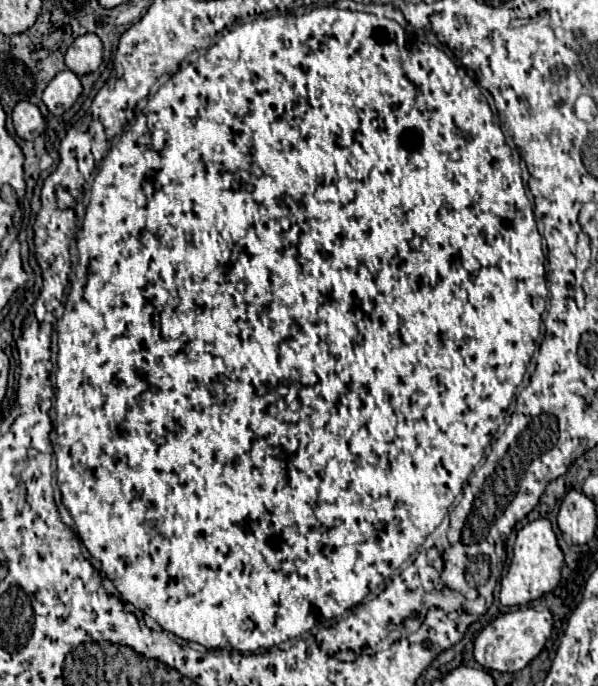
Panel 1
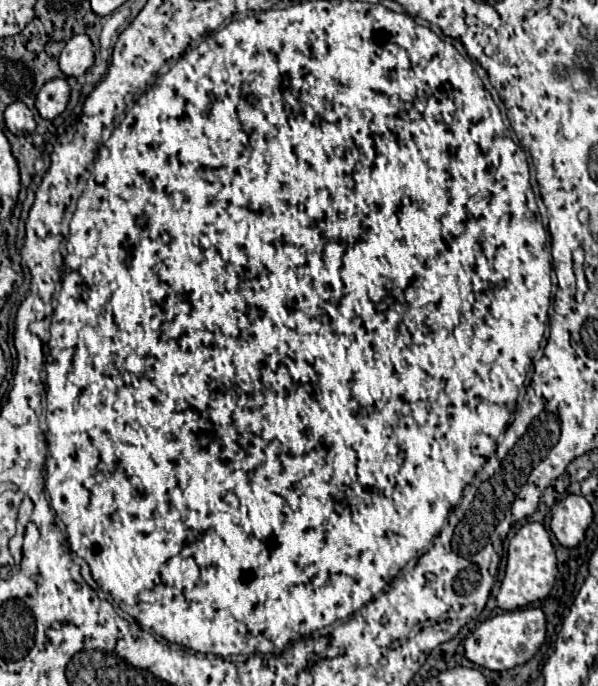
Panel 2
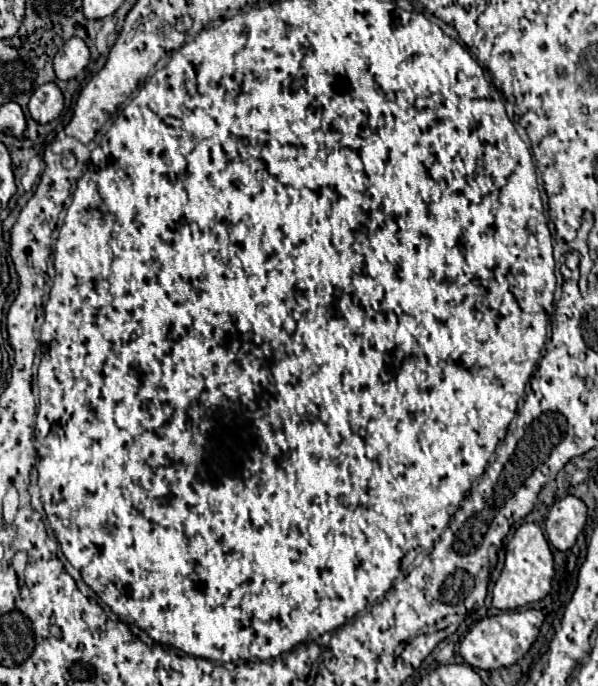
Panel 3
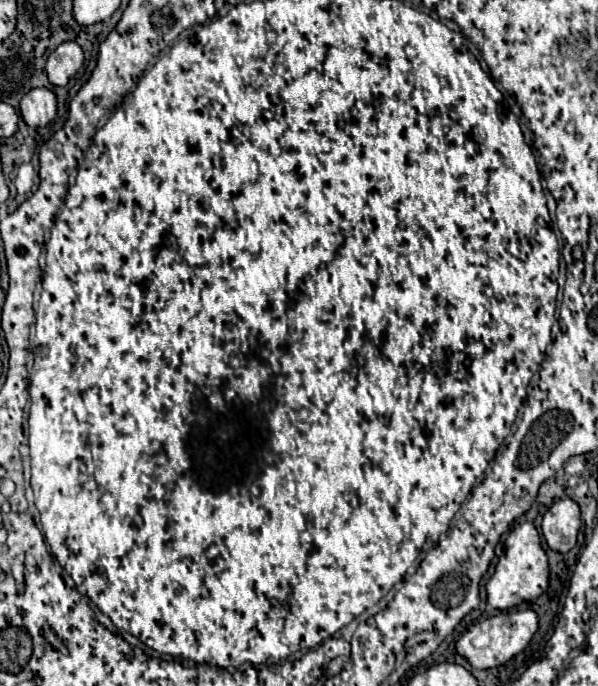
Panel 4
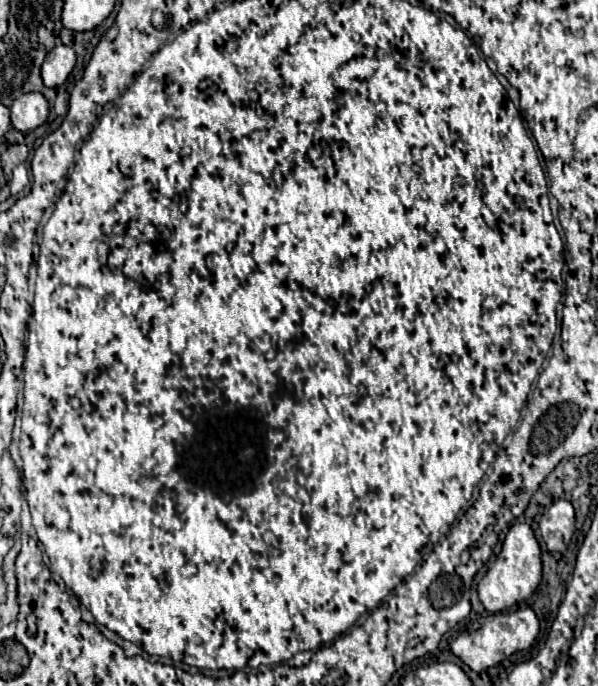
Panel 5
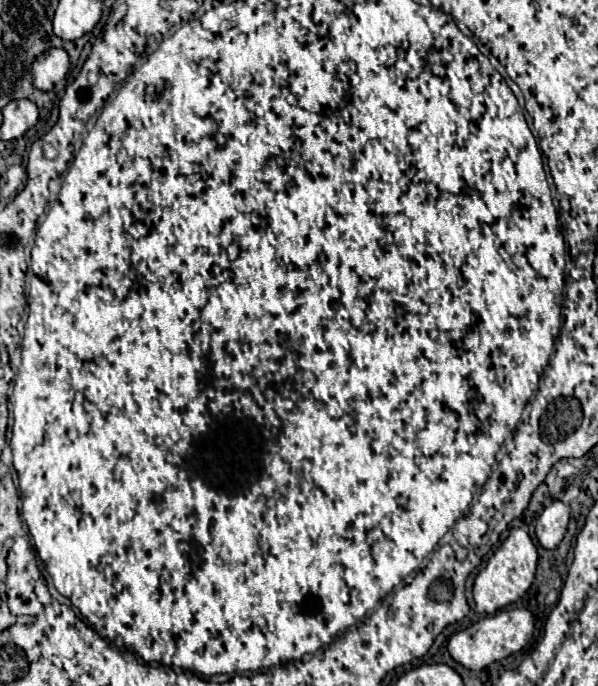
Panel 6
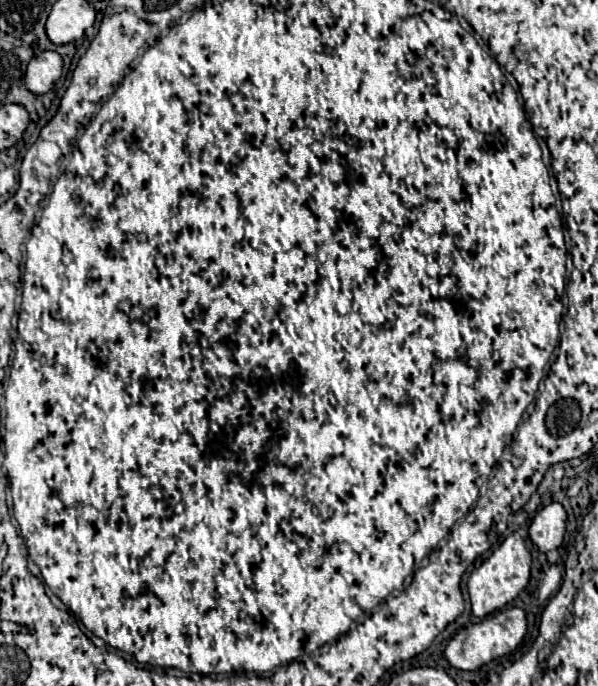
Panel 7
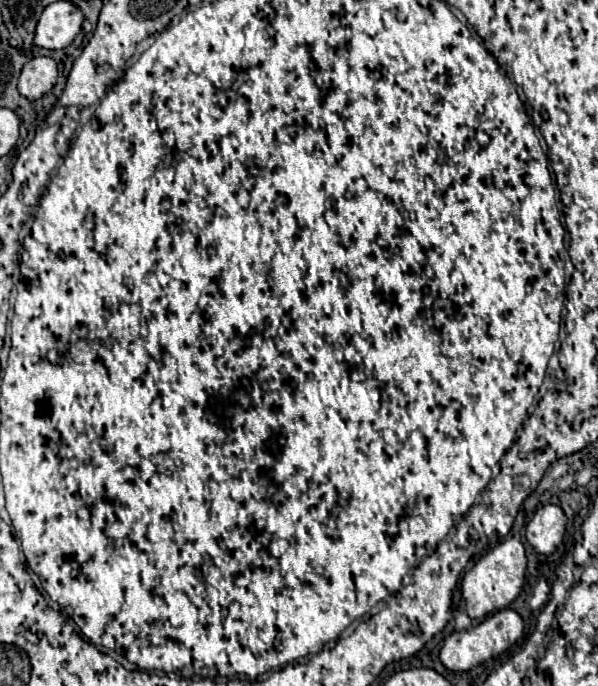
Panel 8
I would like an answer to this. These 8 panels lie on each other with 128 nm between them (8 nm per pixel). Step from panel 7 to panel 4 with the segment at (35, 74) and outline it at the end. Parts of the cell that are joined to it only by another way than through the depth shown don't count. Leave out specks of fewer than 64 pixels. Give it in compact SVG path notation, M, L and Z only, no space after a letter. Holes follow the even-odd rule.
M64 42L48 56L46 62L48 80L54 86L66 86L82 64L84 64L82 48L76 42Z

